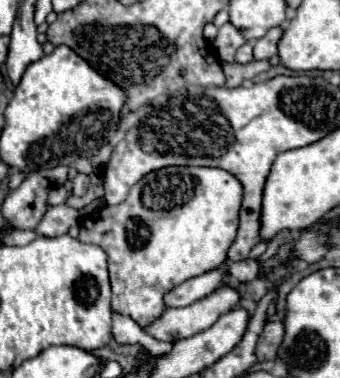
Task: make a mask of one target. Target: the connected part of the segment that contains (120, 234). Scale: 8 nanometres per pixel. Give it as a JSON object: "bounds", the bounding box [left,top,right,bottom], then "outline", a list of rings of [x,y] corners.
{"bounds":[78,166,242,326],"outline":[[[168,166],[168,168],[160,168],[160,170],[154,170],[150,174],[146,174],[138,184],[132,186],[128,198],[122,202],[122,204],[116,204],[116,206],[106,206],[106,208],[100,208],[88,216],[82,218],[80,222],[80,234],[78,234],[78,240],[84,242],[84,244],[96,244],[100,246],[106,256],[108,256],[108,272],[110,272],[110,286],[112,286],[112,310],[114,312],[120,312],[120,314],[126,314],[130,316],[138,326],[148,326],[150,322],[154,322],[164,310],[164,300],[162,296],[172,290],[174,286],[182,284],[184,280],[188,278],[194,278],[194,276],[200,276],[200,274],[206,274],[214,268],[220,268],[224,262],[226,262],[226,254],[228,254],[228,248],[232,246],[234,238],[236,238],[236,230],[238,230],[238,212],[240,212],[240,202],[242,202],[242,184],[238,182],[238,178],[222,168],[198,168],[198,166]]]}

